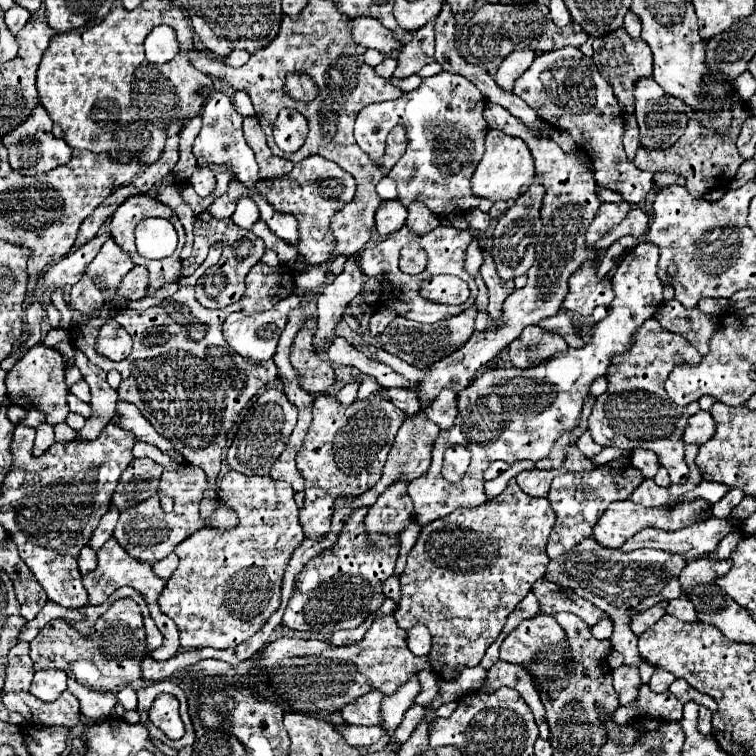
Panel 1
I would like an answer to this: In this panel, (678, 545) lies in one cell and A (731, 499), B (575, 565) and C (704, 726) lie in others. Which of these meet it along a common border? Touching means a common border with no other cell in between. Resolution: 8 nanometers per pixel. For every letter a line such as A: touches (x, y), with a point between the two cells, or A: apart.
A: touches (717, 516)
B: touches (657, 549)
C: apart

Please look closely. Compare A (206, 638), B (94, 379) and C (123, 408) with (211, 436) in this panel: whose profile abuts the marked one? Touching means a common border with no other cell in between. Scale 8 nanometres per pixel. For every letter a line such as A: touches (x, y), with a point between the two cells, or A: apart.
A: touches (217, 489)
B: touches (90, 361)
C: touches (149, 422)

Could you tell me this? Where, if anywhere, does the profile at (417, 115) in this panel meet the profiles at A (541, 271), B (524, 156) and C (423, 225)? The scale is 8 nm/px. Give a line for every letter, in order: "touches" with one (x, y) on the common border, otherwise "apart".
A: touches (484, 117)
B: touches (478, 164)
C: touches (426, 206)

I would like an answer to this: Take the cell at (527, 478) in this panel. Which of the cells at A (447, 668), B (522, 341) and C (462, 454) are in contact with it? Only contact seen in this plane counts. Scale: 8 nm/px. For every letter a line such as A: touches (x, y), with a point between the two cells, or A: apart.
A: touches (525, 492)
B: apart
C: apart

